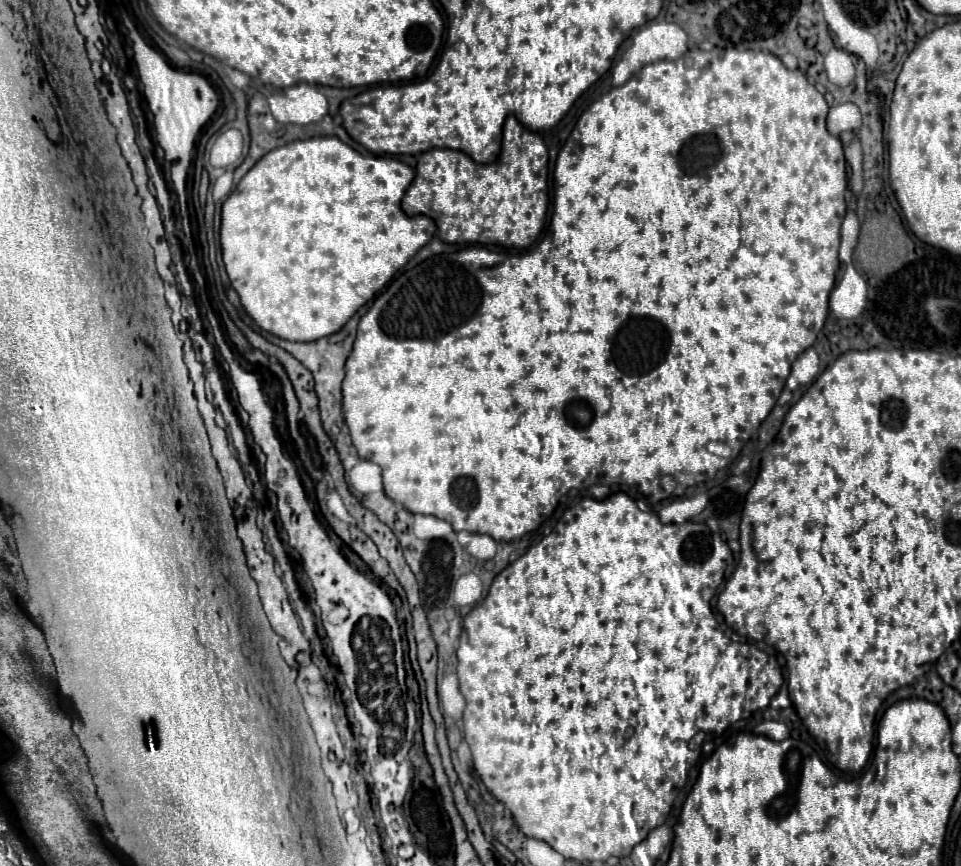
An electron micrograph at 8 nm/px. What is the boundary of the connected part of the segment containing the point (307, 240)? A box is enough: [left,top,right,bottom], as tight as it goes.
[220,138,436,342]

